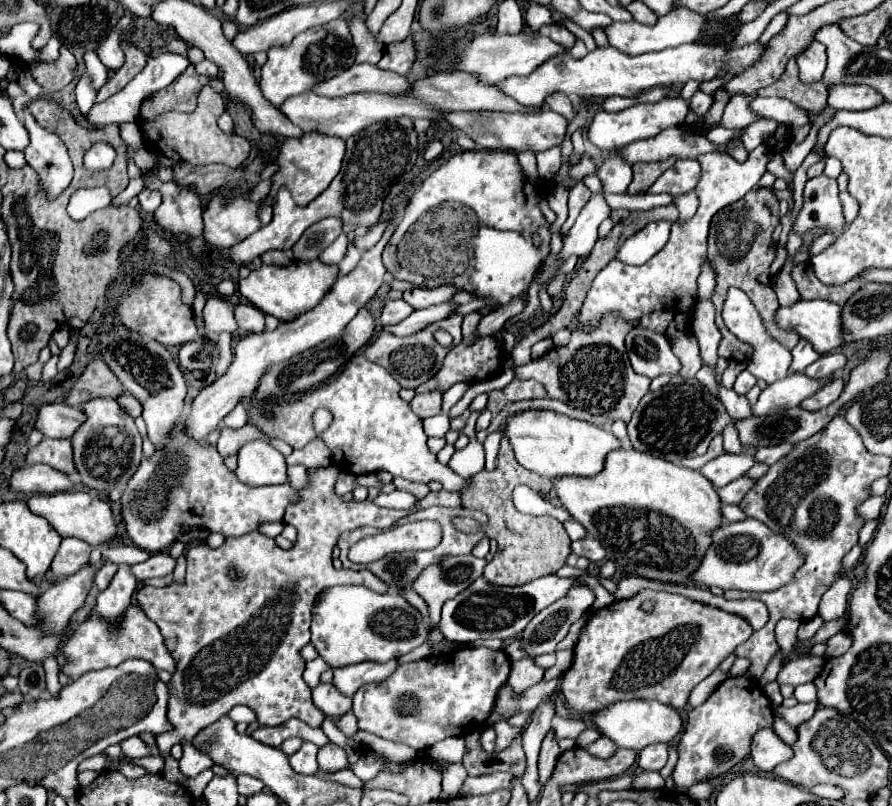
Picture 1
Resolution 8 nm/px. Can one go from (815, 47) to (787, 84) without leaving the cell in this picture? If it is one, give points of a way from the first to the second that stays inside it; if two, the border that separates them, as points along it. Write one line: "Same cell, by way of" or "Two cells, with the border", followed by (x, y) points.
Two cells, with the border (796, 57), (796, 63), (798, 64), (800, 70), (799, 76), (801, 77), (801, 80), (803, 82), (813, 83), (822, 81)

